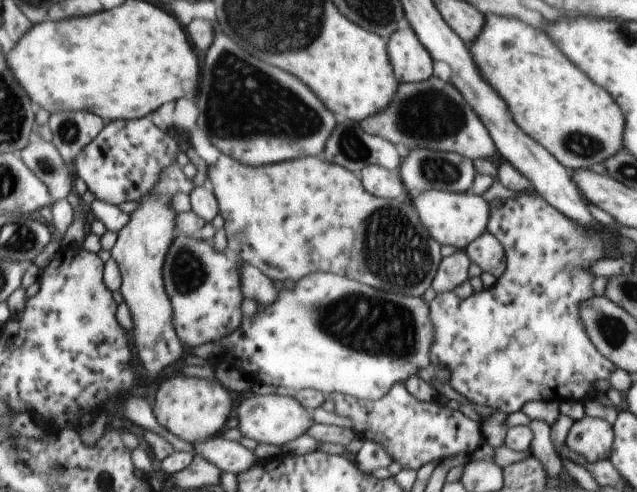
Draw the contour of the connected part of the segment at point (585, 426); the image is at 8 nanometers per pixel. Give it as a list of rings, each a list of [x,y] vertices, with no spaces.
[[[585,415],[582,419],[574,421],[564,443],[585,458],[586,462],[595,462],[608,460],[613,436],[613,427],[607,421]]]

